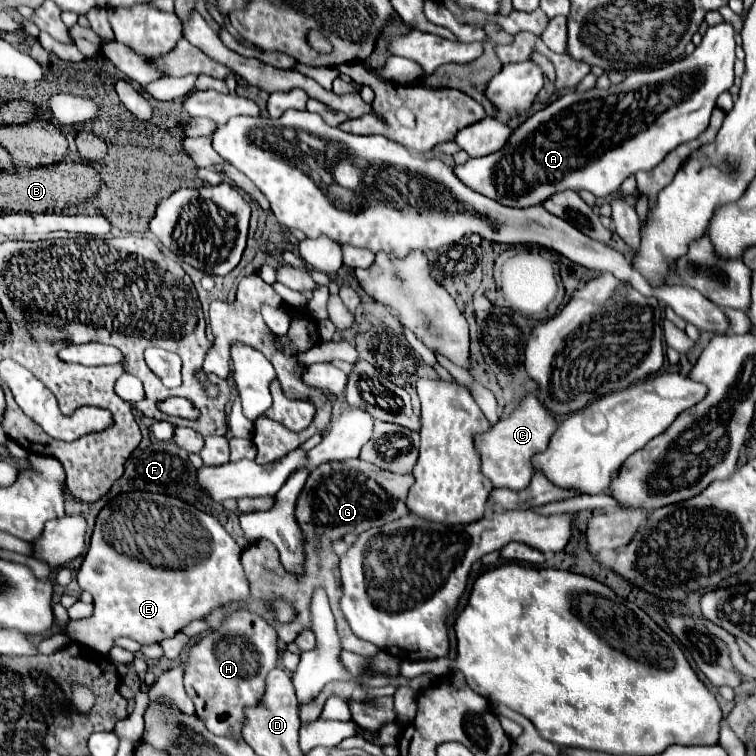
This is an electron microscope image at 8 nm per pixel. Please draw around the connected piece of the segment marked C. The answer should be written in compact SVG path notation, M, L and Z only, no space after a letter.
M524 395L510 417L498 421L494 427L490 427L488 433L476 437L476 449L482 457L482 473L492 481L494 487L506 487L514 491L526 489L534 475L532 457L548 447L548 439L552 437L556 427L558 419L548 413L548 409L536 399L536 395Z

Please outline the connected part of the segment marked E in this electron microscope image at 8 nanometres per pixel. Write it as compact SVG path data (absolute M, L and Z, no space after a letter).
M130 491L112 499L98 515L88 553L78 569L78 585L94 597L94 611L82 621L66 625L68 637L102 655L114 647L114 639L130 637L140 645L154 645L174 637L188 623L206 619L214 609L240 603L248 607L252 595L240 563L242 549L226 533L220 521L196 507L168 495Z

